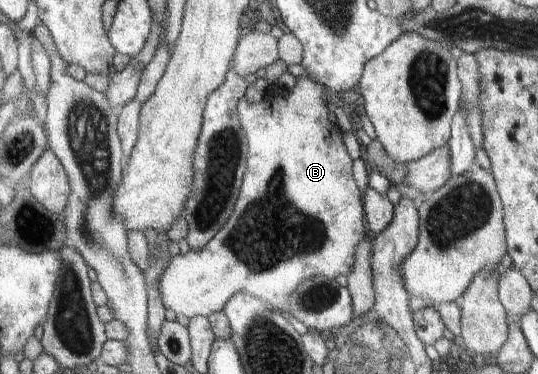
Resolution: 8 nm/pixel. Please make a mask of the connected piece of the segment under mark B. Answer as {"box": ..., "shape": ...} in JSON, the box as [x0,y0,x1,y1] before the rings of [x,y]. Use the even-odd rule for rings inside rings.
{"box":[159,76,366,318],"shape":[[[297,76],[296,83],[292,89],[283,87],[281,84],[269,85],[259,102],[249,102],[245,97],[239,100],[239,104],[237,104],[237,118],[239,118],[247,138],[248,153],[245,163],[245,178],[242,180],[238,199],[224,227],[219,229],[219,232],[207,243],[205,248],[201,248],[199,252],[190,250],[185,255],[177,254],[177,256],[170,259],[165,272],[159,278],[159,292],[161,292],[163,308],[173,310],[177,316],[182,314],[188,318],[193,318],[193,316],[208,317],[210,314],[222,311],[223,306],[227,304],[227,300],[231,296],[235,296],[237,292],[247,292],[247,294],[263,300],[265,305],[271,304],[274,310],[280,312],[285,310],[287,298],[297,290],[297,287],[303,280],[315,276],[335,279],[337,276],[347,276],[352,271],[352,266],[355,264],[355,248],[366,237],[365,224],[363,224],[363,218],[365,218],[363,193],[357,187],[355,179],[353,179],[353,159],[351,159],[343,144],[343,132],[336,123],[332,123],[329,120],[328,112],[325,88],[320,84],[315,84],[315,82],[305,76]]]}

